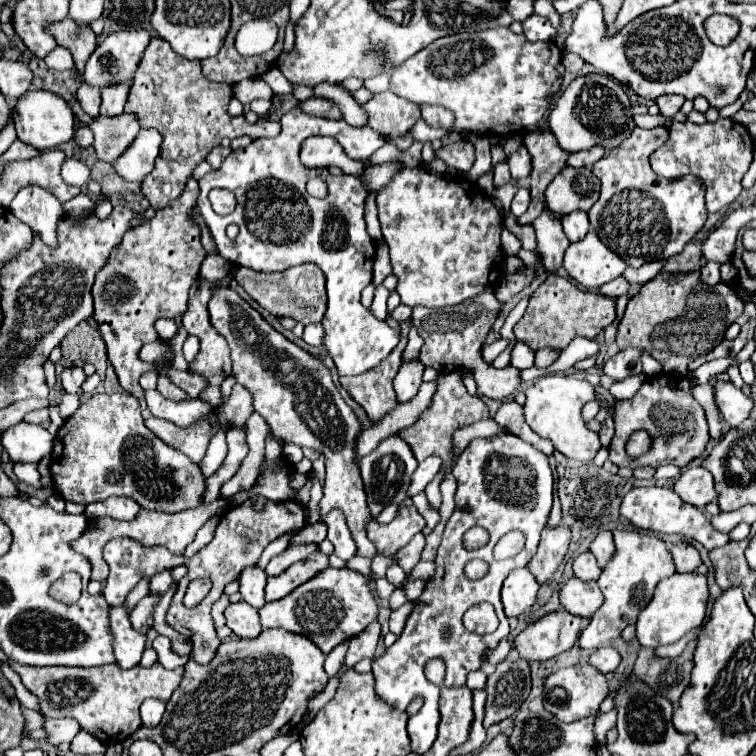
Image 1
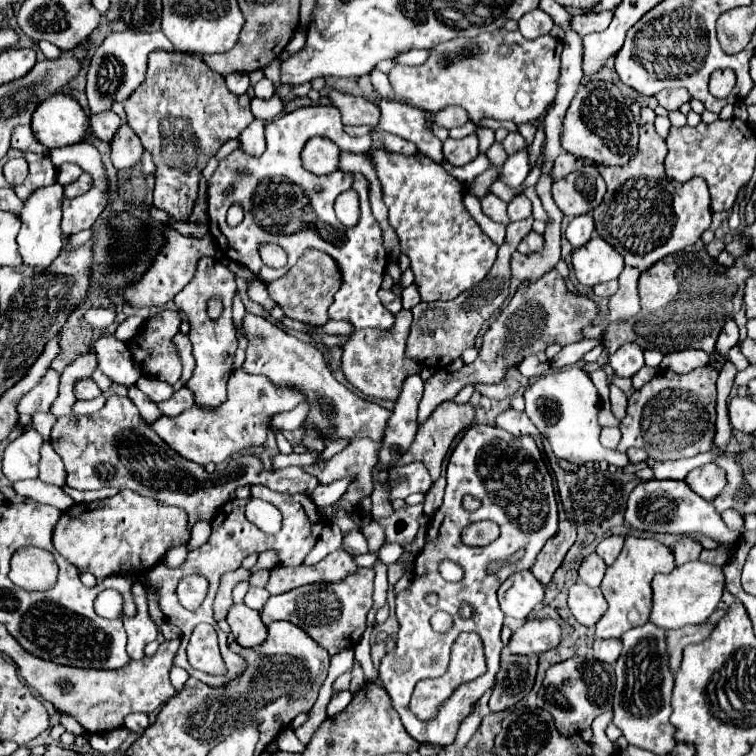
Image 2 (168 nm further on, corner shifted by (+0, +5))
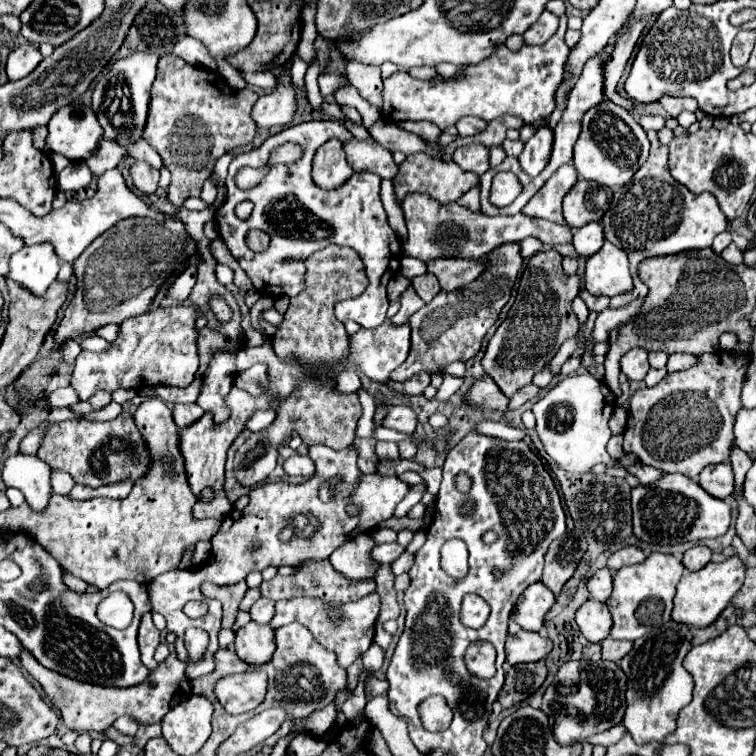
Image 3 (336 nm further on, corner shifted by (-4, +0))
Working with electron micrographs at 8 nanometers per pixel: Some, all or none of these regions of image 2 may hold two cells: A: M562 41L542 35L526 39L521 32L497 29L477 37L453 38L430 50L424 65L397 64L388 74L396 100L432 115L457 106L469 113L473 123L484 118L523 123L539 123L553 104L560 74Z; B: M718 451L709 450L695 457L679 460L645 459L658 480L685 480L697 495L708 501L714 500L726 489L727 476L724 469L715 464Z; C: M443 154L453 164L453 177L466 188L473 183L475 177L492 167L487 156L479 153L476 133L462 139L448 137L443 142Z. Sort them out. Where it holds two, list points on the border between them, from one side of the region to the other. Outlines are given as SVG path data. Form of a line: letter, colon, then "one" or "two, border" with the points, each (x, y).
A: one
B: two, border (713, 461), (697, 466), (685, 479)
C: two, border (480, 154), (465, 164), (453, 166)

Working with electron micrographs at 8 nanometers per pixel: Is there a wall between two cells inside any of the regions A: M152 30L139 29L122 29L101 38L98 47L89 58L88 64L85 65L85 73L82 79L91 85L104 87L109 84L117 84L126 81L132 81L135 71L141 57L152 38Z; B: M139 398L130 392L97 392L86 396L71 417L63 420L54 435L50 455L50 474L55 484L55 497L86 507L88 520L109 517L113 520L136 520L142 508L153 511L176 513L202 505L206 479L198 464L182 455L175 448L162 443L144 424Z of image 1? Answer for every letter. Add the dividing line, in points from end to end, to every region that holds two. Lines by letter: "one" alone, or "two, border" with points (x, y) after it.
A: one
B: two, border (85, 506), (93, 501), (107, 499), (110, 496), (126, 496), (132, 498), (142, 507)

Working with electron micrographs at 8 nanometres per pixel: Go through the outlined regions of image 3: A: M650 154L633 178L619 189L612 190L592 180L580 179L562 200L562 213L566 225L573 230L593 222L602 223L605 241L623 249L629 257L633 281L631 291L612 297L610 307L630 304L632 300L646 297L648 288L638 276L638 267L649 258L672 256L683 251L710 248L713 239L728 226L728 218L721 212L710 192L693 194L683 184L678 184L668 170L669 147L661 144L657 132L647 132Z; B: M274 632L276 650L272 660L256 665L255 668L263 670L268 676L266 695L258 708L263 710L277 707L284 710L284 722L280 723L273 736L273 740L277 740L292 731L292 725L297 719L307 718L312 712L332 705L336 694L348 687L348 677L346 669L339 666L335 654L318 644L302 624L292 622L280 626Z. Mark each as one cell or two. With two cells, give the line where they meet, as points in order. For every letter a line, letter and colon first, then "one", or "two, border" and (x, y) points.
A: two, border (613, 192), (608, 209), (600, 221)
B: one

